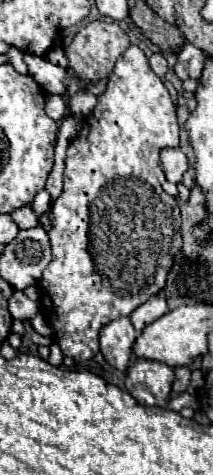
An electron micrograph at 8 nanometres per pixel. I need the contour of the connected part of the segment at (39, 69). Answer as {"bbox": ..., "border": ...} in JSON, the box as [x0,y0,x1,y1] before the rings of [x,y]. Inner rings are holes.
{"bbox":[24,54,70,94],"border":[[[24,54],[24,62],[28,64],[30,76],[44,88],[46,94],[66,94],[70,84],[70,74],[66,72],[66,68],[54,66],[48,60],[34,54]]]}

